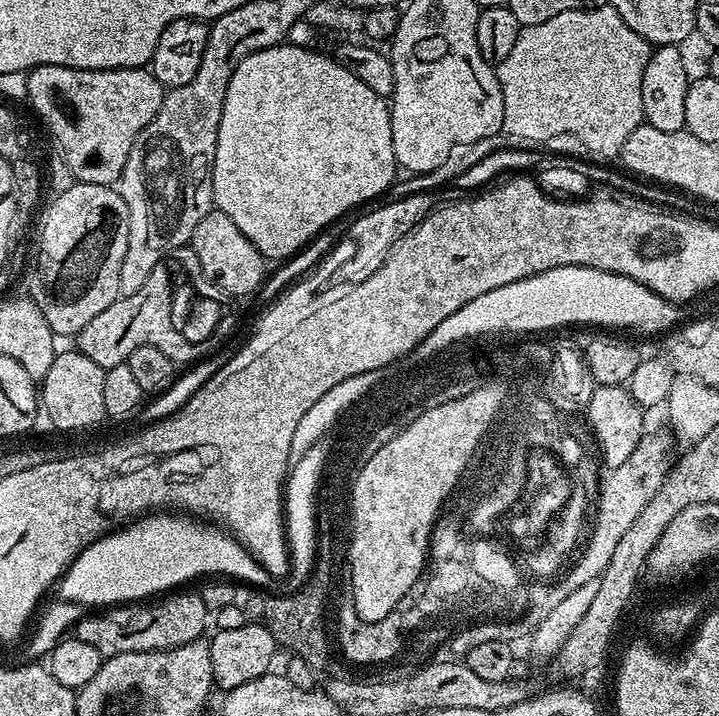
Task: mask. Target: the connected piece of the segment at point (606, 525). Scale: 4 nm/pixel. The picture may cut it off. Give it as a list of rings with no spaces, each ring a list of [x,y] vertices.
[[[645,434],[641,436],[640,441],[634,446],[633,453],[626,458],[626,462],[622,462],[617,468],[612,468],[609,471],[609,476],[606,475],[599,481],[599,491],[594,497],[594,516],[596,512],[596,521],[591,521],[590,532],[592,528],[592,537],[583,545],[582,551],[575,557],[576,565],[572,569],[569,567],[563,573],[564,581],[561,584],[552,584],[556,582],[536,582],[532,589],[528,592],[528,613],[524,616],[524,624],[528,630],[535,630],[538,625],[550,614],[550,610],[554,610],[554,606],[558,606],[558,602],[562,602],[562,598],[568,596],[569,592],[580,588],[582,585],[597,581],[599,576],[604,573],[606,566],[610,562],[611,556],[614,554],[614,546],[618,546],[618,542],[622,542],[622,534],[626,534],[626,530],[630,530],[630,526],[634,526],[634,522],[638,518],[638,514],[642,514],[642,510],[646,510],[646,506],[658,494],[658,490],[664,484],[664,479],[672,470],[674,463],[674,455],[672,456],[672,444],[664,436],[651,436]]]

